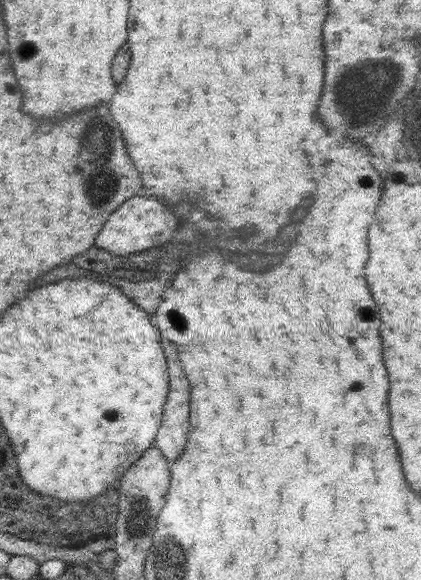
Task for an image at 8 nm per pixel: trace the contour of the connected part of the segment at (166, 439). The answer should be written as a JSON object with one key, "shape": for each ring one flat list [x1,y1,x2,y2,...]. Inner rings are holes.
{"shape":[[161,340,167,362,169,362,169,398,163,408,163,418,158,428,154,446,163,453,163,456,172,463,183,454,185,450,187,433,189,430,189,398,191,398,191,388,189,380,185,378,181,364,175,358,173,348,169,342]]}

